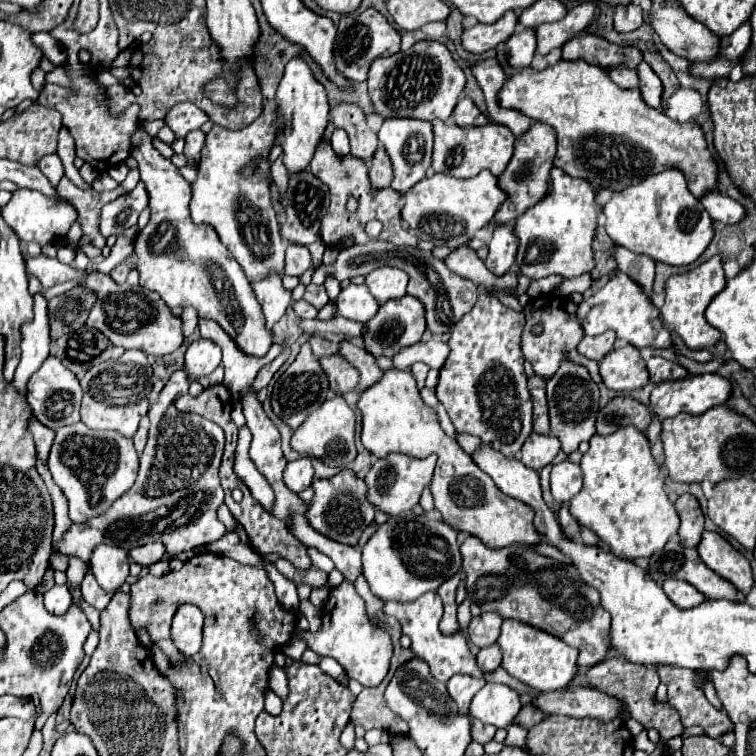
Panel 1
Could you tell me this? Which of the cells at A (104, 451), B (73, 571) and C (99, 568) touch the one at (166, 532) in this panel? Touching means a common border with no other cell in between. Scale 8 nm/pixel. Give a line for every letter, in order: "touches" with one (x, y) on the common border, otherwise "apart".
A: touches (118, 497)
B: touches (78, 558)
C: touches (106, 544)

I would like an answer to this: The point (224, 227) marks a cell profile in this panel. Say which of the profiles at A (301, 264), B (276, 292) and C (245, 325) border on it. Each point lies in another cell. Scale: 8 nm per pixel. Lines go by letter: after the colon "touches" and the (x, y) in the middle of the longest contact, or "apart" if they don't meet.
A: touches (283, 258)
B: touches (267, 276)
C: touches (218, 236)

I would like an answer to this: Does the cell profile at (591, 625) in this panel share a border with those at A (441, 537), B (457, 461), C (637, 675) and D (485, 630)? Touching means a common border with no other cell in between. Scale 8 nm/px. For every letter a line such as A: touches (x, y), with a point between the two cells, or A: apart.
A: touches (461, 556)
B: touches (497, 547)
C: touches (596, 663)
D: touches (494, 612)

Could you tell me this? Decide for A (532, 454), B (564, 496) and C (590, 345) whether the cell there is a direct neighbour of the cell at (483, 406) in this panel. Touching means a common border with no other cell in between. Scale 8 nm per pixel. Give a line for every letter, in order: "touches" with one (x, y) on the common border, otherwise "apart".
A: touches (524, 443)
B: apart
C: apart

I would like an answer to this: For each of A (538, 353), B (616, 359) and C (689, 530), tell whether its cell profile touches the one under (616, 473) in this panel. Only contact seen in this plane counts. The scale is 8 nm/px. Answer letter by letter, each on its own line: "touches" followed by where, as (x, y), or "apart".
A: apart
B: apart
C: touches (679, 519)

